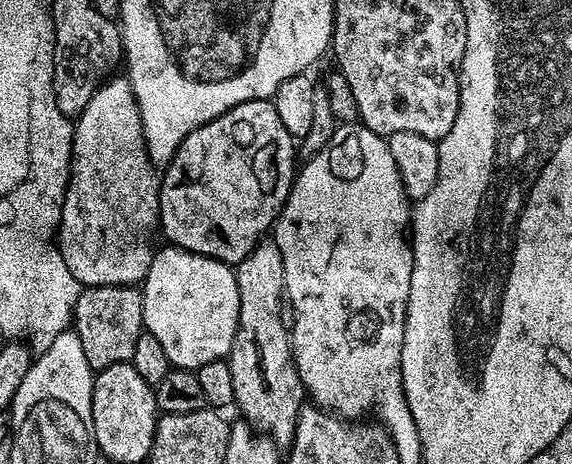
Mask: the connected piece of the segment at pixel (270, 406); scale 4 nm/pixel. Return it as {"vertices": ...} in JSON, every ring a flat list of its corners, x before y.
{"vertices":[[262,240,257,243,257,247,242,260,236,263,235,273,237,275,237,287,239,288,239,320,237,321,237,331,235,332,235,340,233,347,229,349,229,357,227,359,229,367,231,368,231,380,235,387,235,396,233,397,236,409,241,409,240,417,244,421,250,423,254,431,260,432,264,437,269,438,273,445,278,448,288,448,293,444,293,437,295,436,295,424,297,417,301,411,303,403,307,398,307,391,305,385,299,380,299,372,293,363,293,343,291,341,291,330,285,322,281,319,281,302,283,306,283,291,285,288,285,273,283,272,283,252,279,252,279,248,271,240]]}

